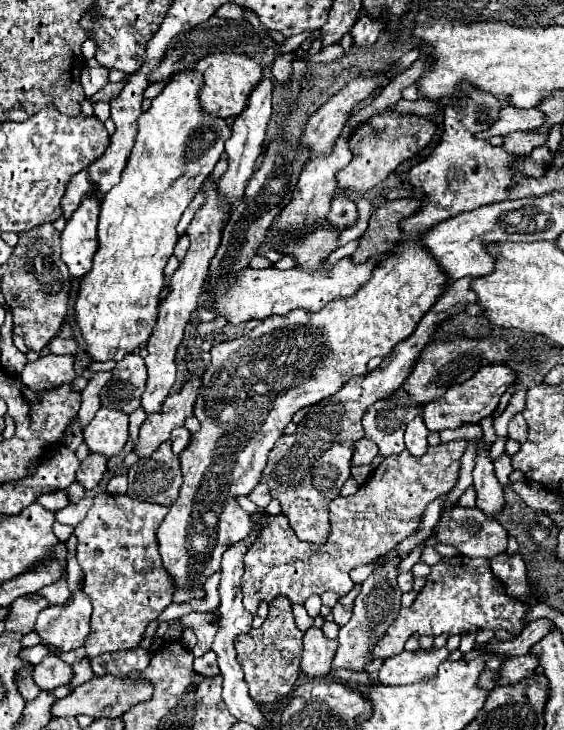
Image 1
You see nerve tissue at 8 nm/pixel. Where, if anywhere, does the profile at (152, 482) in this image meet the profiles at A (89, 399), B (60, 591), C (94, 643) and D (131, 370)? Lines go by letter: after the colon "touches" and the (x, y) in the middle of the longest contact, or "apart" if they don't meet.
A: apart
B: apart
C: touches (146, 501)
D: apart

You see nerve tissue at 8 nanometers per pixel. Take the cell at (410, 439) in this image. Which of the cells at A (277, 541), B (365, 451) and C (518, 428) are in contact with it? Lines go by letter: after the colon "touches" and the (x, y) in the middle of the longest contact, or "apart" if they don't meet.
A: touches (416, 456)
B: apart
C: apart

